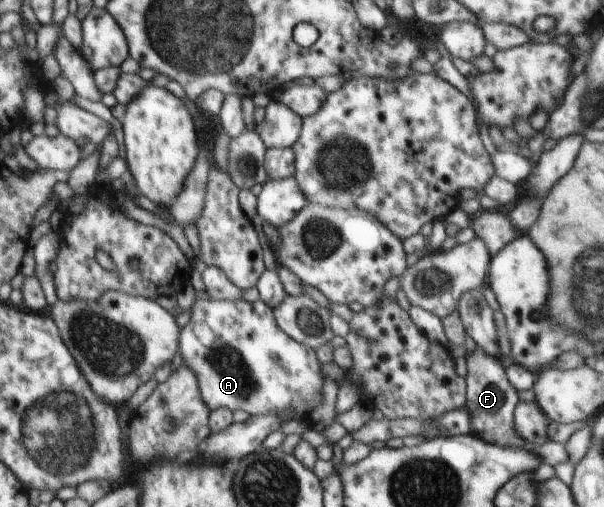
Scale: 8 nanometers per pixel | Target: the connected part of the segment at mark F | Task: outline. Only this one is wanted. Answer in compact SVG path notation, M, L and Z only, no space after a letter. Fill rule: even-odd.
M477 347L474 354L466 356L468 374L466 378L466 403L464 409L470 418L470 432L486 443L502 447L523 447L534 455L537 455L543 463L557 465L567 463L570 456L567 447L563 443L547 441L542 445L534 445L532 442L523 440L516 431L514 412L520 401L509 380L507 380L506 369L500 362L489 356L482 348Z

